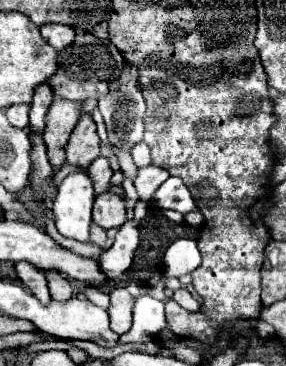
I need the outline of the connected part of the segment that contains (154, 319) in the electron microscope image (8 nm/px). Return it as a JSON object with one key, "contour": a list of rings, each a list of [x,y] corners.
{"contour":[[[150,295],[134,297],[134,325],[128,333],[120,335],[118,343],[136,343],[136,341],[154,341],[156,333],[164,329],[166,317],[164,317],[164,303],[158,299],[152,299]]]}

